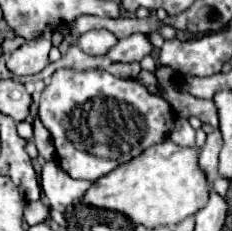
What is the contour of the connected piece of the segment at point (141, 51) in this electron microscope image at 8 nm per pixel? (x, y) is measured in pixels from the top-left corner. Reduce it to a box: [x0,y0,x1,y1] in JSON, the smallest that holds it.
[107,33,153,63]

